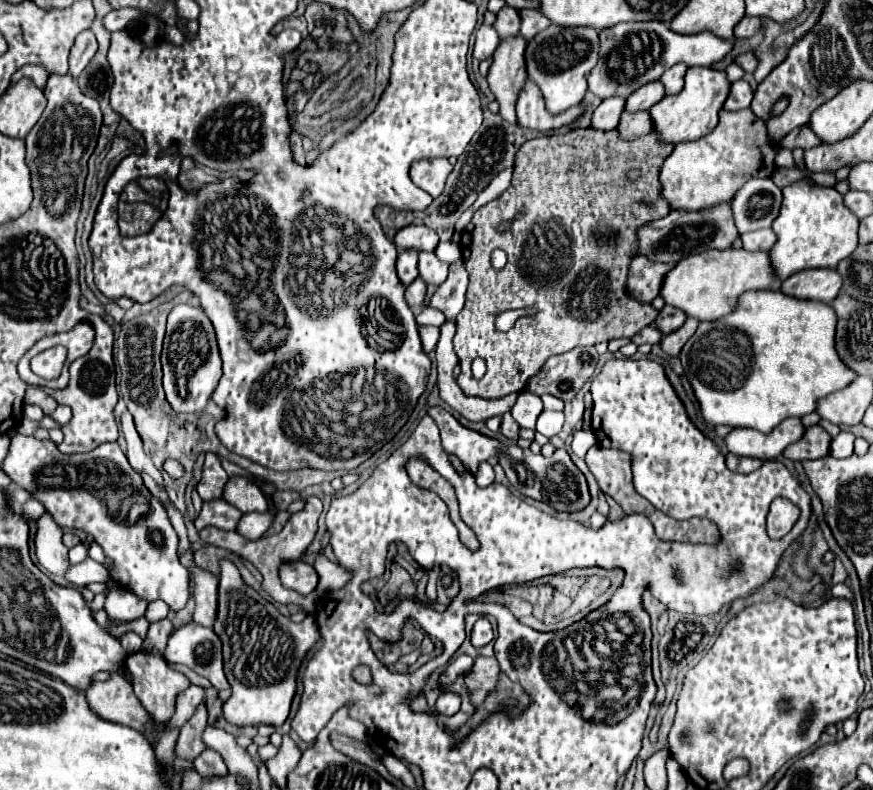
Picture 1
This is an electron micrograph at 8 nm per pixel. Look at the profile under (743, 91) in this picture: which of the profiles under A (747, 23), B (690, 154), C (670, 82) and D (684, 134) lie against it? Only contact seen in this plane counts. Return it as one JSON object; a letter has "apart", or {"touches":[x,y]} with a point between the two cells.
{"A":"apart","B":{"touches":[735,110]},"C":"apart","D":{"touches":[726,96]}}

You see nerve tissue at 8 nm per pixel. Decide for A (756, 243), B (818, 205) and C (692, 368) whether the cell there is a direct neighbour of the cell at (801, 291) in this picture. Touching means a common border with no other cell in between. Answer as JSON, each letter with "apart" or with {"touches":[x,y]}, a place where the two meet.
{"A":"apart","B":{"touches":[808,268]},"C":{"touches":[804,300]}}

